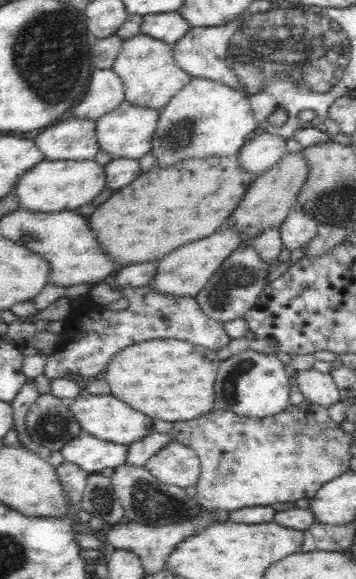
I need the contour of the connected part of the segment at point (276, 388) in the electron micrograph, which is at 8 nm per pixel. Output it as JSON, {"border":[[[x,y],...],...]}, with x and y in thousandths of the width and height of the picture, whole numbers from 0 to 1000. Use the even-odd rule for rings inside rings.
{"border":[[[694,601],[612,630],[598,706],[629,706],[705,722],[767,718],[812,699],[817,661],[812,634],[792,629],[772,611],[722,610]]]}

